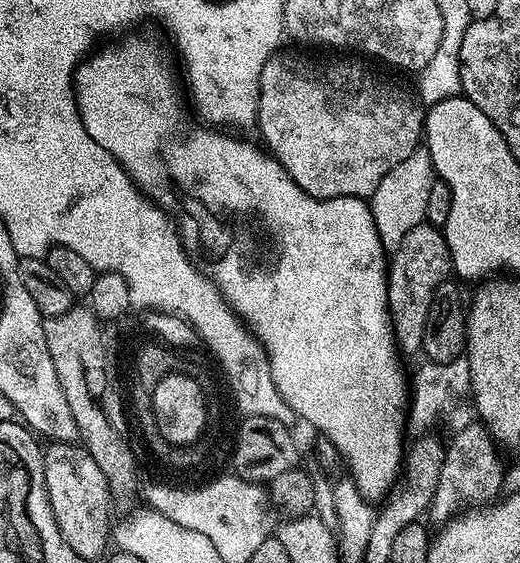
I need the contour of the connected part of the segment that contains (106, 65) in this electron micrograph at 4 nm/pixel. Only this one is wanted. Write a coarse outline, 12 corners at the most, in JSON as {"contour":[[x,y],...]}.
{"contour":[[123,36],[82,122],[377,502],[408,373],[360,197],[189,129],[174,65]]}

